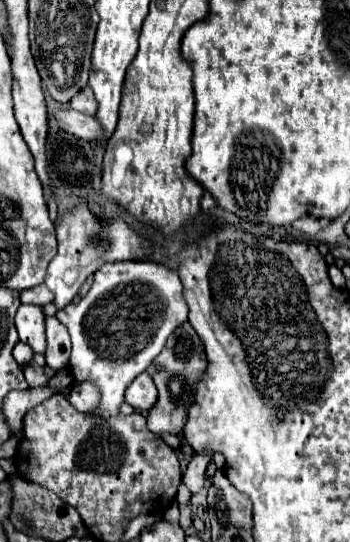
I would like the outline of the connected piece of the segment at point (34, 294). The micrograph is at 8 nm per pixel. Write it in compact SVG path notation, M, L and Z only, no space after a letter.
M38 285L32 289L20 291L20 301L32 303L32 305L46 305L46 303L52 303L52 293L44 285Z

